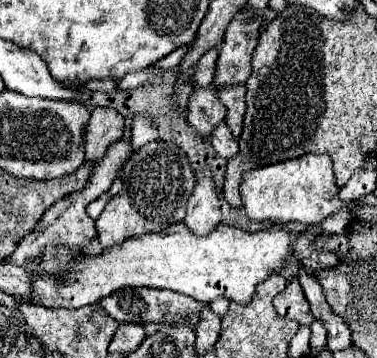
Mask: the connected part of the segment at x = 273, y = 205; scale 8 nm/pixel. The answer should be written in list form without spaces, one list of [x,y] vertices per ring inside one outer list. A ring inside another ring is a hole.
[[[303,155],[299,159],[289,159],[269,167],[251,169],[243,175],[243,209],[249,221],[271,221],[289,223],[297,221],[303,225],[319,225],[327,215],[349,209],[351,203],[341,203],[335,185],[333,165],[327,155]]]

